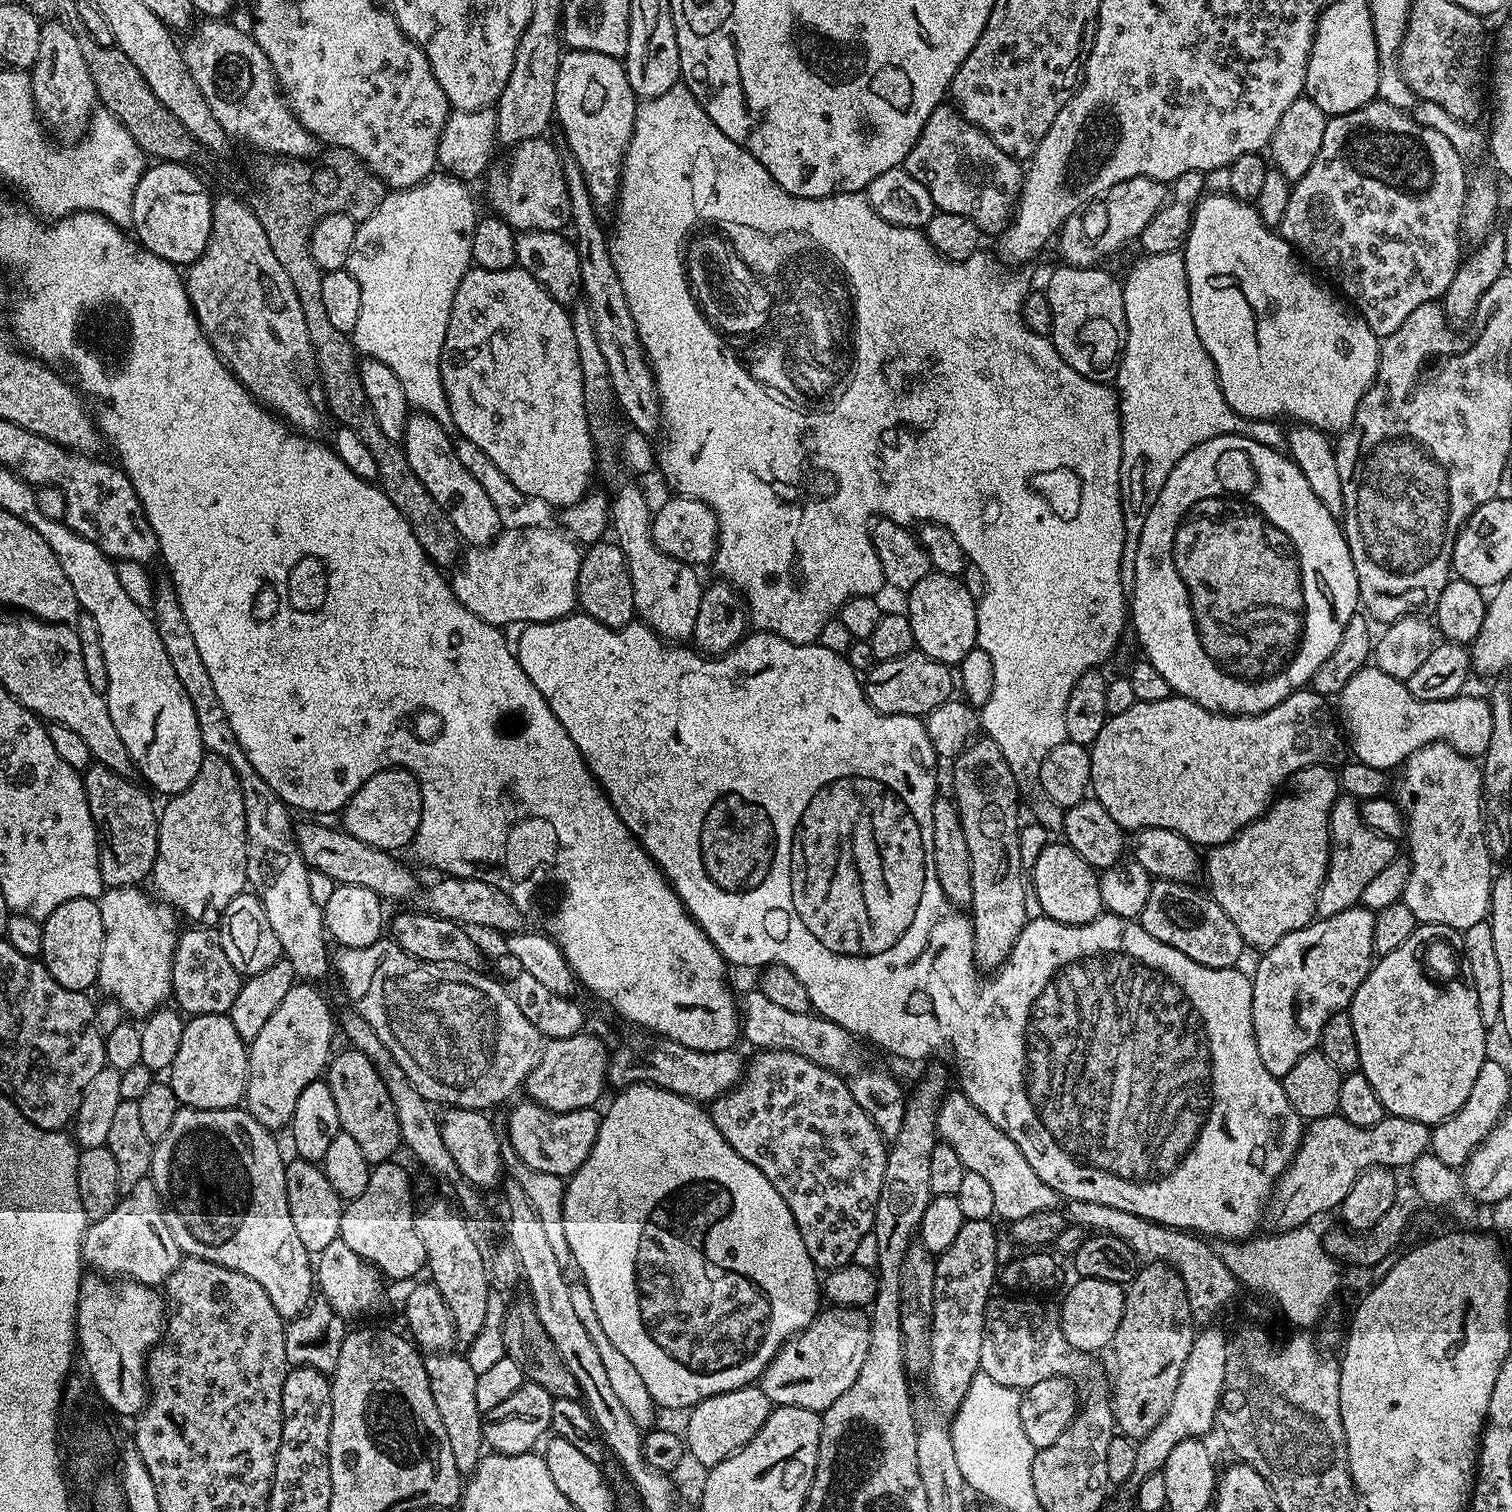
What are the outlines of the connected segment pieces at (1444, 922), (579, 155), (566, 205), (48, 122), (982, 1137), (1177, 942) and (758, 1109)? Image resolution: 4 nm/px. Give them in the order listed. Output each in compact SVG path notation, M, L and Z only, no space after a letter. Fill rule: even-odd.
M1433 743L1406 757L1398 774L1400 777L1394 780L1394 800L1406 817L1406 841L1412 851L1412 869L1402 903L1410 906L1410 914L1421 925L1437 924L1449 930L1478 926L1478 922L1488 919L1494 875L1494 861L1484 837L1484 783L1480 764L1448 743Z
M575 50L561 55L554 120L564 131L571 159L578 162L597 209L611 209L620 194L620 171L634 134L637 107L638 97L630 90L630 78L626 78L624 65L617 57Z
M548 138L523 140L505 160L497 159L486 173L488 204L498 215L520 232L558 232L569 227L570 194L566 190L564 160Z
M56 18L41 23L38 58L30 69L32 97L36 103L36 115L40 117L45 129L57 141L75 142L88 131L98 101L94 78L90 78L90 66L86 66L86 58L82 54L81 37L76 37L64 24L67 23Z
M949 1090L944 1093L944 1100L940 1103L936 1131L939 1139L949 1144L962 1158L965 1172L978 1174L990 1185L994 1194L994 1213L1001 1216L1005 1222L1013 1222L1020 1218L1029 1217L1039 1211L1050 1211L1058 1204L1056 1191L1042 1182L1038 1174L1034 1174L1034 1166L1022 1158L1022 1150L1014 1146L1014 1142L966 1094L959 1090Z
M1153 879L1150 896L1143 906L1138 922L1158 942L1182 950L1186 958L1207 968L1234 968L1241 962L1240 955L1246 952L1242 934L1230 922L1230 914L1212 900L1211 895L1199 892L1191 883Z
M760 1050L755 1055L747 1061L740 1083L725 1096L711 1101L714 1126L718 1126L722 1138L730 1142L733 1150L742 1154L746 1162L758 1166L770 1186L782 1194L786 1206L790 1206L790 1214L794 1214L802 1242L806 1242L806 1254L810 1254L817 1269L831 1270L853 1263L859 1242L872 1230L889 1145L870 1114L854 1102L845 1077L810 1062L810 1058L802 1058L802 1054Z

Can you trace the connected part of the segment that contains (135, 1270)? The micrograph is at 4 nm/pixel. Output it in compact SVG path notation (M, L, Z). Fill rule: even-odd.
M151 1178L138 1182L134 1190L123 1193L106 1218L89 1223L80 1251L83 1263L93 1273L109 1278L127 1278L137 1284L163 1285L180 1265L182 1253L164 1221L164 1208Z

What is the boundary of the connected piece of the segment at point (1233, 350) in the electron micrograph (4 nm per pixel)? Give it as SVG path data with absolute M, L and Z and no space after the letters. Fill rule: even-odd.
M1205 194L1201 196L1192 215L1192 225L1188 231L1188 237L1184 239L1182 249L1182 255L1186 262L1186 282L1190 294L1190 318L1194 318L1194 330L1198 330L1198 338L1202 338L1202 346L1206 346L1206 354L1213 360L1216 367L1217 380L1221 384L1222 394L1225 395L1229 406L1248 420L1275 421L1280 418L1278 416L1289 416L1292 422L1309 424L1315 428L1321 428L1322 431L1329 434L1339 434L1351 426L1354 414L1358 410L1358 402L1362 402L1366 390L1378 374L1381 337L1374 335L1370 326L1364 321L1364 317L1353 311L1331 287L1323 288L1303 268L1305 265L1296 249L1280 235L1279 231L1264 225L1262 218L1249 201L1239 200L1237 196L1231 194L1223 195Z

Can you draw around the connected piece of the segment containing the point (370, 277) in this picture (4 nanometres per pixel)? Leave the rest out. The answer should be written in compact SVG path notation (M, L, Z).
M433 174L413 188L389 191L382 198L382 206L378 206L378 210L367 213L357 223L354 246L350 250L346 265L346 271L354 278L354 282L358 282L358 290L362 290L362 306L358 310L358 326L354 326L354 330L350 333L350 339L356 345L357 353L361 357L377 360L385 366L390 366L390 370L394 370L398 382L402 382L402 390L406 390L409 409L430 414L430 418L434 418L434 422L438 422L438 426L446 429L452 428L452 415L450 414L450 402L446 402L446 390L442 386L440 359L442 358L442 346L446 342L446 326L450 326L450 306L454 306L454 294L458 290L458 282L462 282L468 269L473 267L472 239L474 238L474 226L478 219L476 204L472 201L472 192L468 188L471 187L456 176Z

